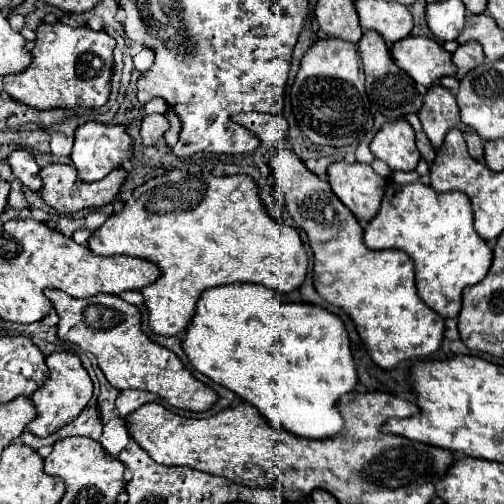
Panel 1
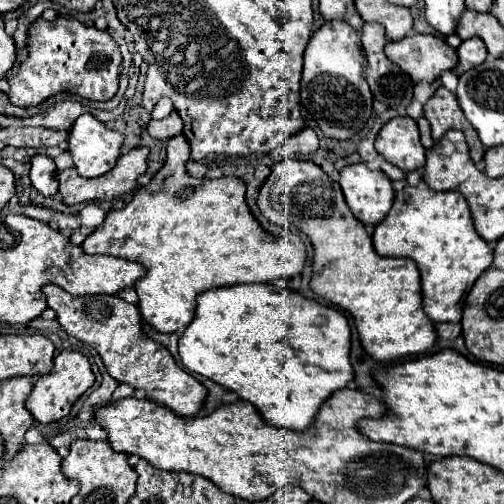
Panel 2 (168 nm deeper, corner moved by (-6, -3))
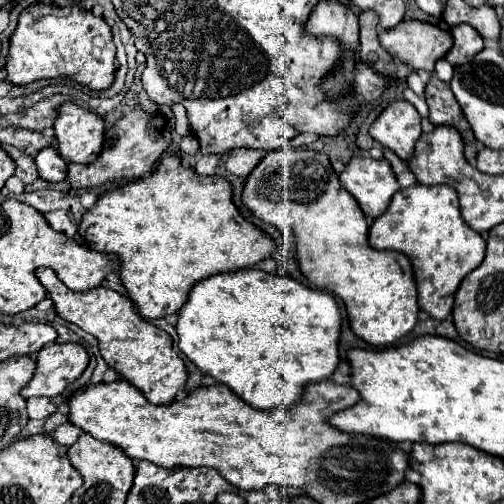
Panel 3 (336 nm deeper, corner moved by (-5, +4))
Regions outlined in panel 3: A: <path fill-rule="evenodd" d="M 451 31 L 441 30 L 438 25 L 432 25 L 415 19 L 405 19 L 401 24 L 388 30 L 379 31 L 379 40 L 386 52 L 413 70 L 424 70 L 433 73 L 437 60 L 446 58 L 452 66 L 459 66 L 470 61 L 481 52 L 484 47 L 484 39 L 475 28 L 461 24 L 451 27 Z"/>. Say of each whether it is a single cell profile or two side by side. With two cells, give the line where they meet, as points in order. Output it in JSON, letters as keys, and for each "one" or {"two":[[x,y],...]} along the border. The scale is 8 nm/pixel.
{"A":{"two":[[451,31],[452,45],[445,54],[445,57]]}}

